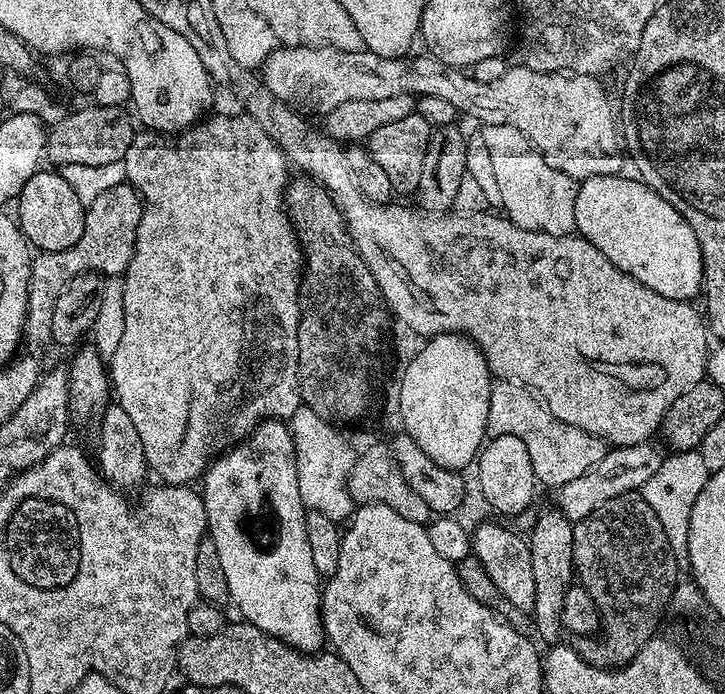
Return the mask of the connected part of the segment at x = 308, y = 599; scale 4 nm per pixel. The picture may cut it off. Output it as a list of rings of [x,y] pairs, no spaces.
[[[265,420],[243,440],[231,445],[209,463],[202,477],[202,495],[210,538],[218,546],[218,559],[230,586],[230,601],[249,624],[299,652],[319,652],[325,647],[324,623],[320,617],[322,577],[314,570],[310,542],[306,542],[306,509],[298,494],[296,451],[289,425],[283,420]]]

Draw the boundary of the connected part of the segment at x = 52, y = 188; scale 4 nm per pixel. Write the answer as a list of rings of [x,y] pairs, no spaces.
[[[37,170],[30,178],[30,182],[22,186],[18,203],[15,205],[17,206],[15,215],[18,217],[24,239],[36,252],[57,252],[74,246],[74,242],[82,238],[86,205],[79,201],[73,187],[59,171],[44,171]]]

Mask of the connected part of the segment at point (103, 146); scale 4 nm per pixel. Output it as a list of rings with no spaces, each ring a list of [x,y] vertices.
[[[92,106],[80,108],[69,116],[64,116],[56,125],[46,132],[44,151],[49,165],[64,168],[71,163],[81,163],[82,166],[104,166],[123,160],[129,149],[136,128],[133,119],[116,106]]]

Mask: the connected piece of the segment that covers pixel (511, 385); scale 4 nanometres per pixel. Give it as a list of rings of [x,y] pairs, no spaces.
[[[497,379],[493,383],[486,426],[489,437],[514,434],[514,438],[522,438],[537,481],[541,485],[549,484],[552,490],[562,487],[566,482],[574,482],[574,478],[582,478],[582,474],[589,472],[606,451],[605,441],[600,437],[591,436],[578,426],[555,420],[529,389],[514,380]]]

